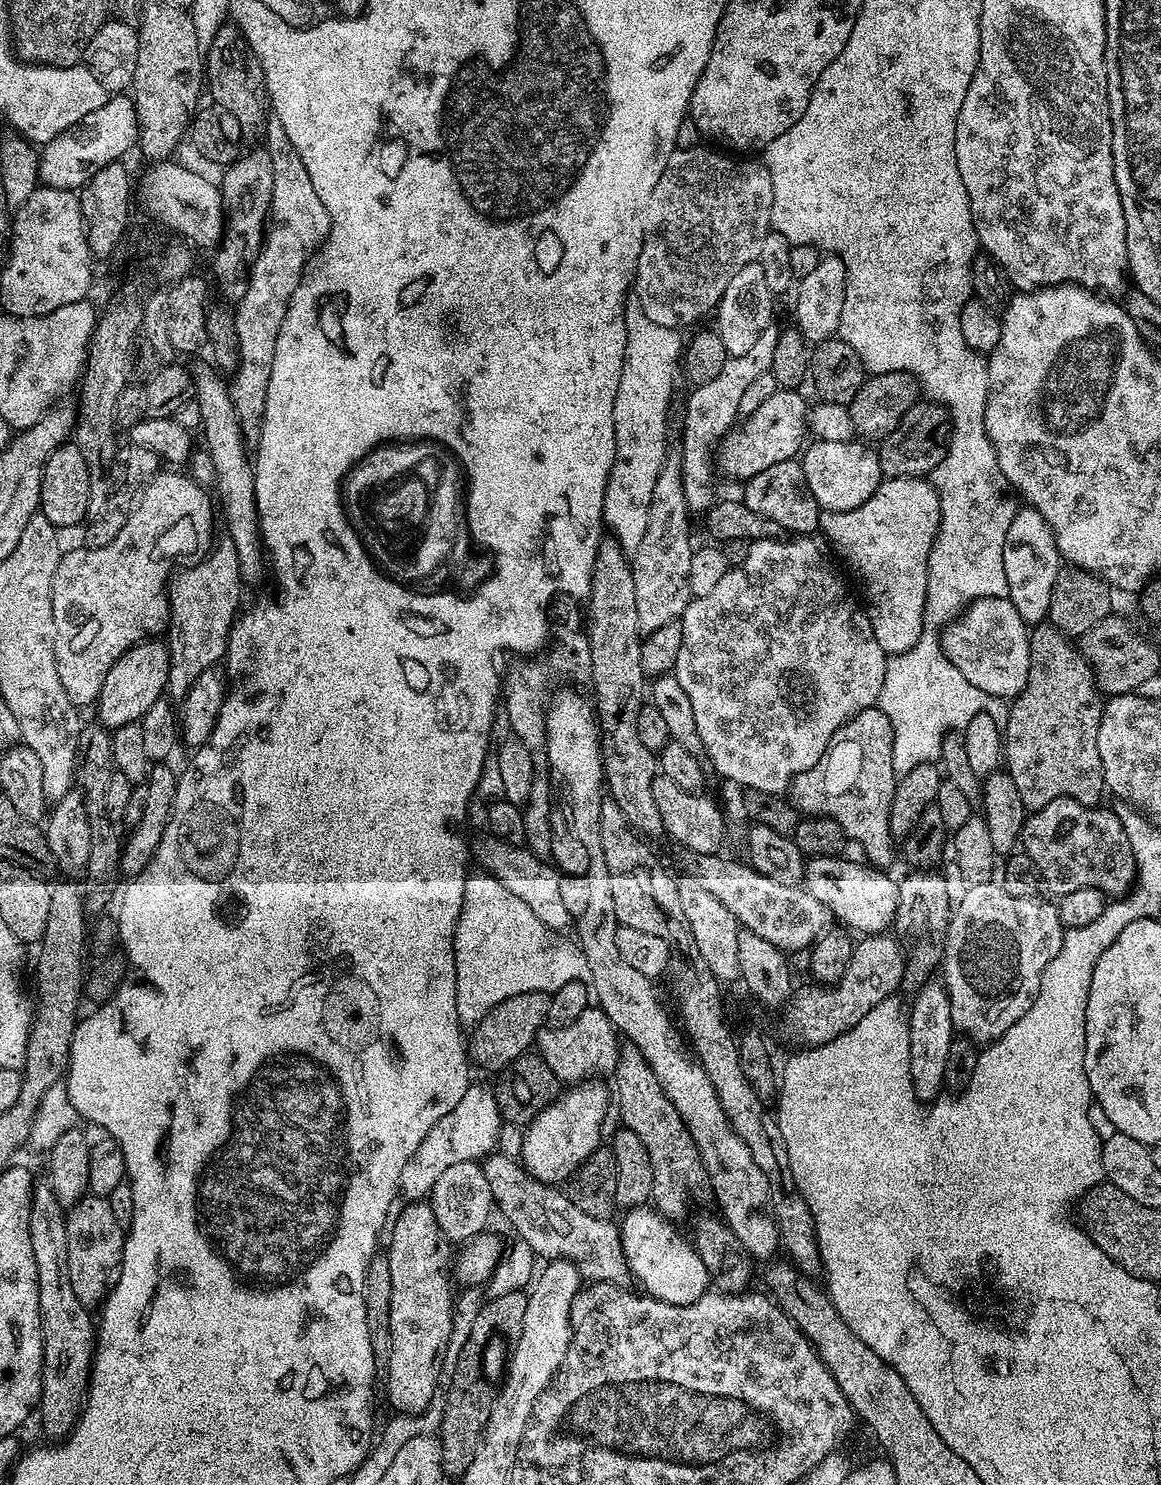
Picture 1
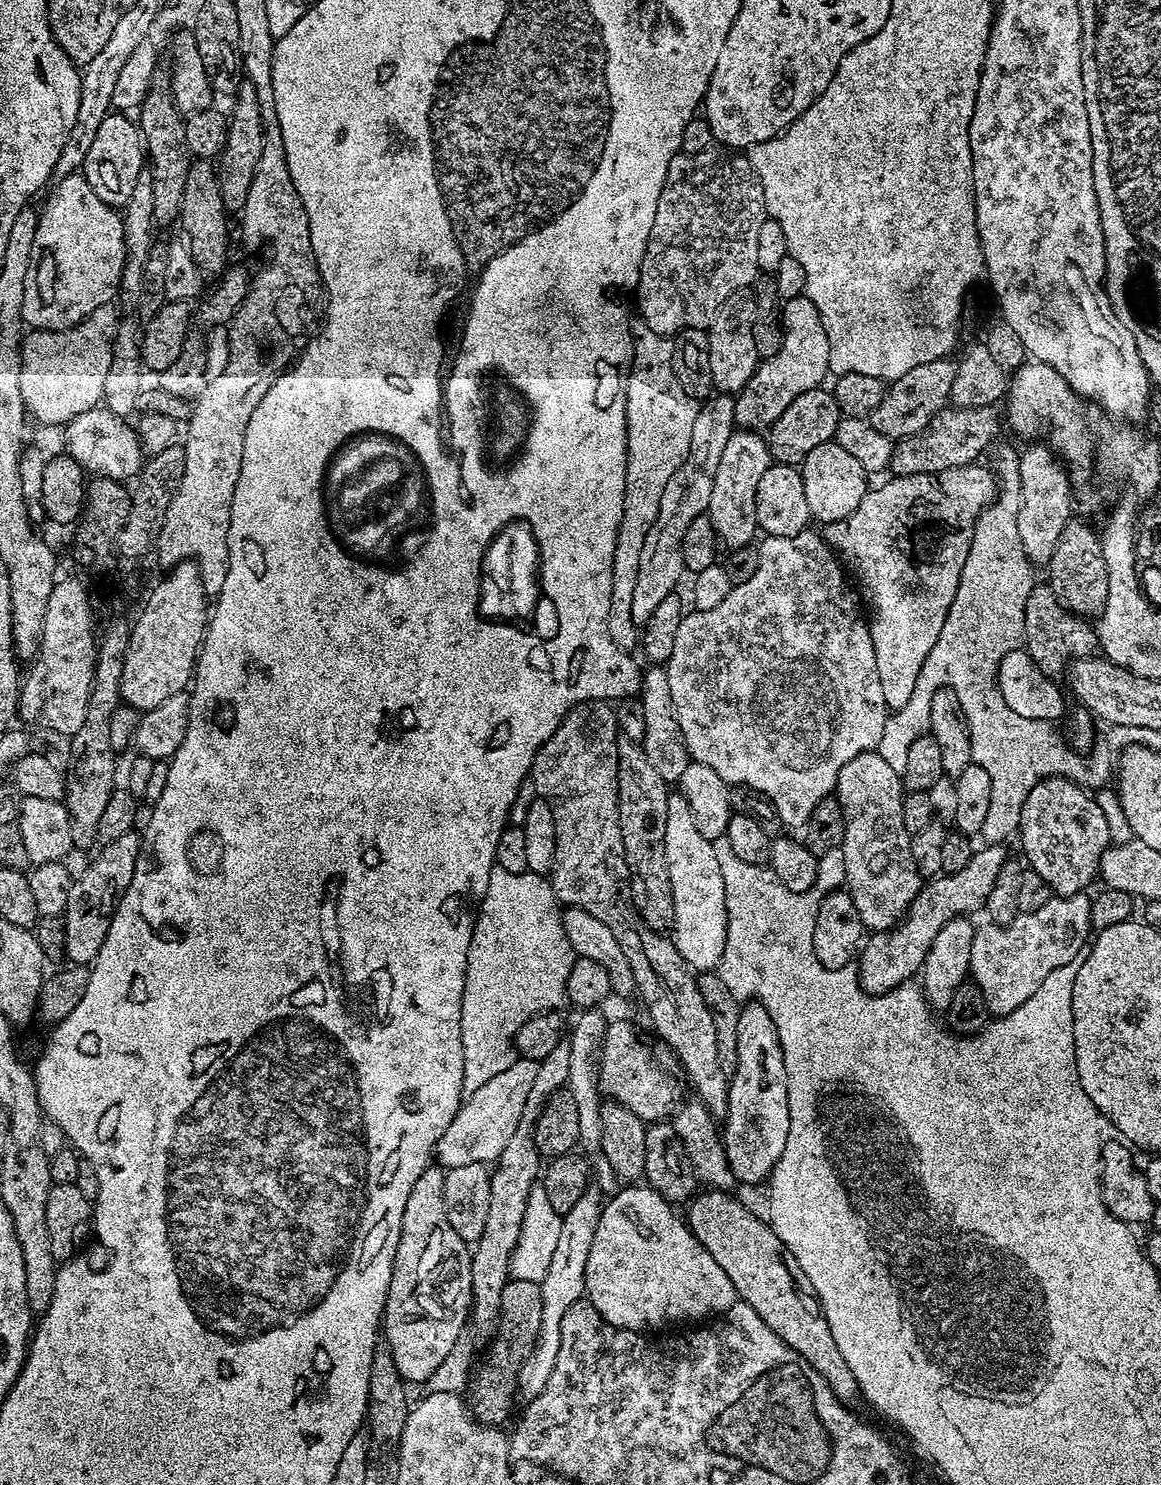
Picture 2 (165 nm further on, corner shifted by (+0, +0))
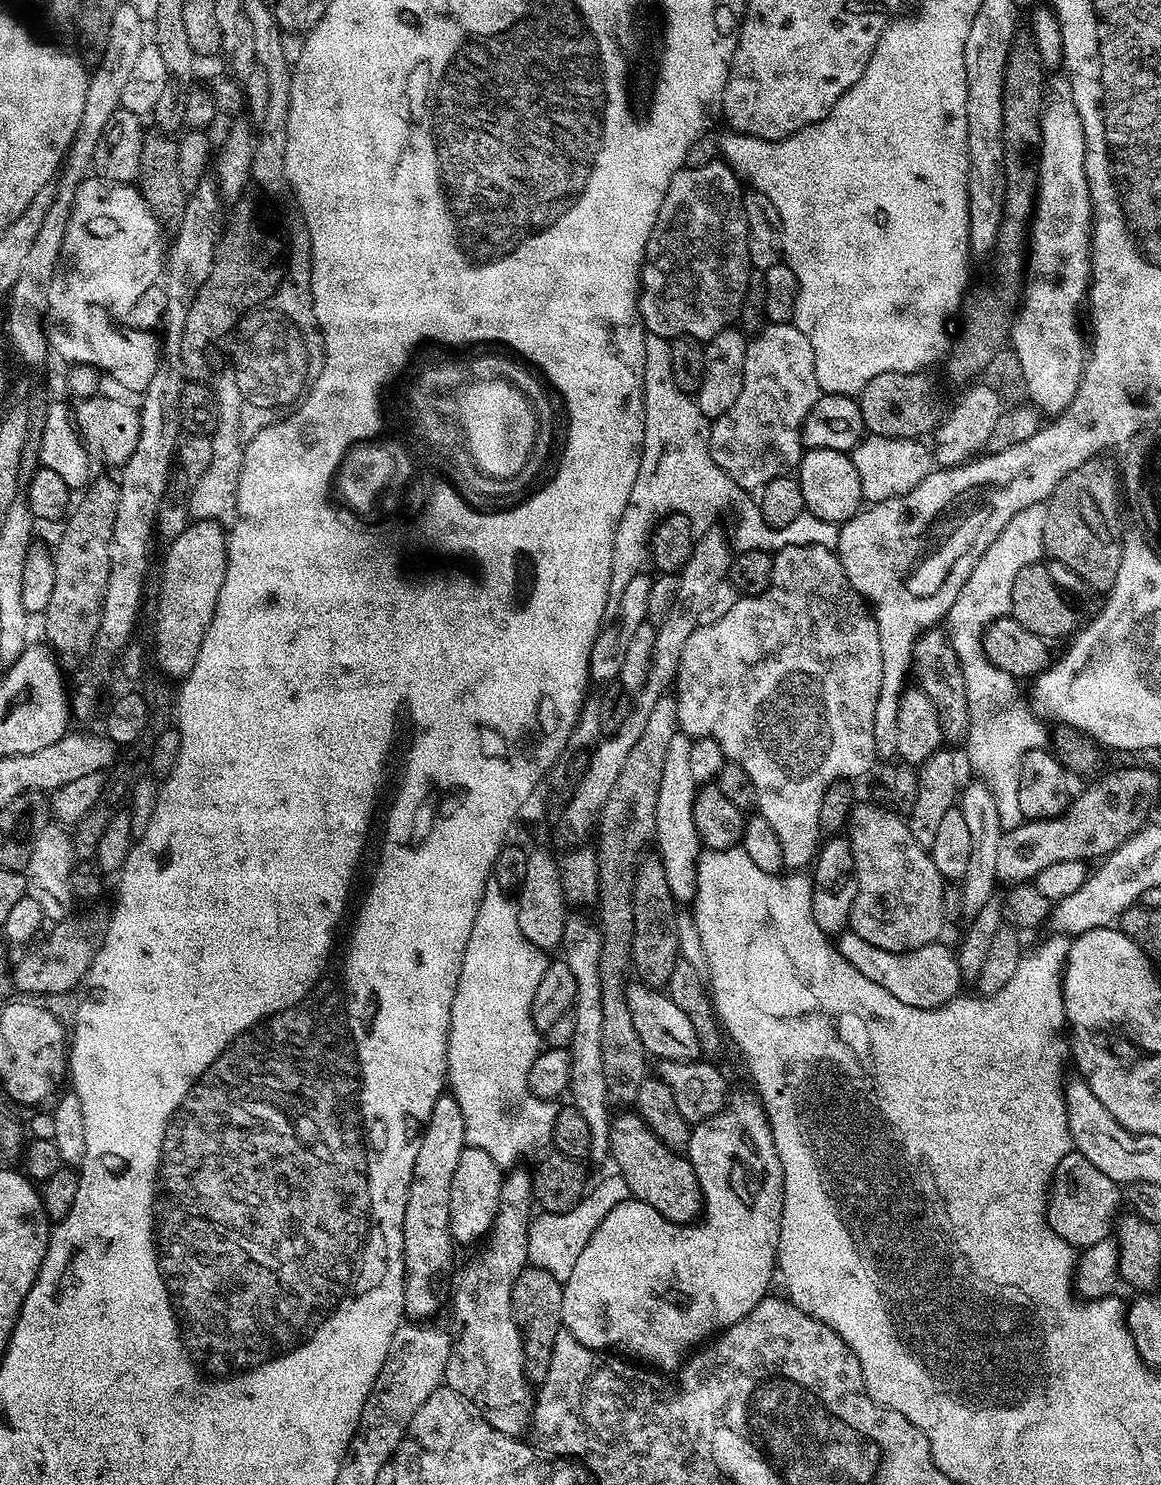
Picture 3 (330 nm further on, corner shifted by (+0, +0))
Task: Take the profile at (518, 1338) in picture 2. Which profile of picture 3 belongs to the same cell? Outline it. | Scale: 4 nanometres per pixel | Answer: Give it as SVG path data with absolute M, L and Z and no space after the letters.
M526 1267L512 1287L512 1313L524 1338L524 1376L529 1385L539 1386L550 1370L550 1354L557 1336L562 1332L562 1284L544 1269Z

